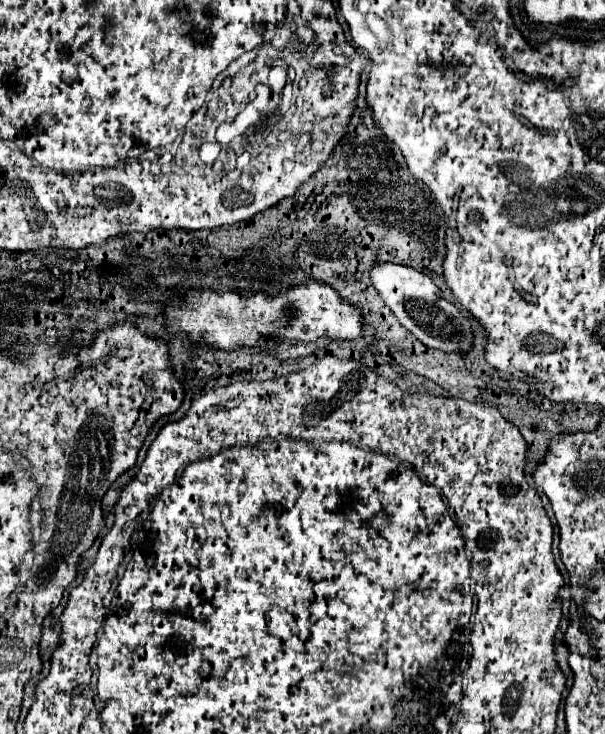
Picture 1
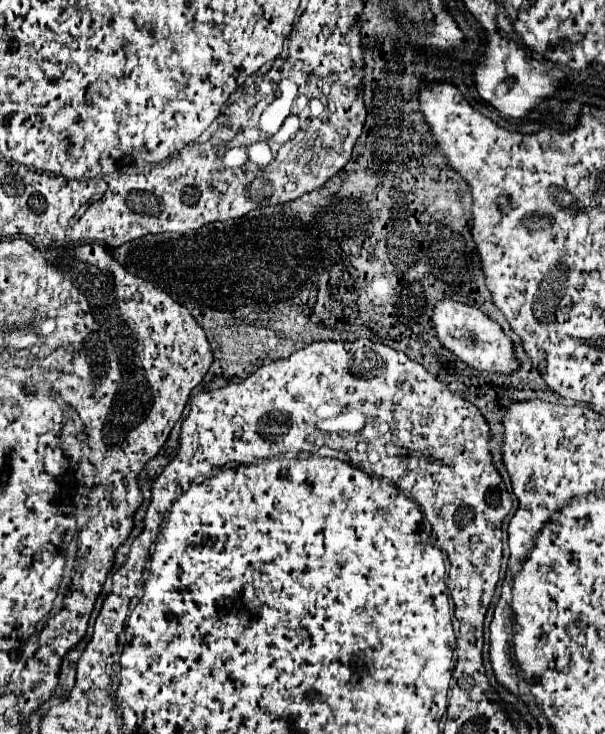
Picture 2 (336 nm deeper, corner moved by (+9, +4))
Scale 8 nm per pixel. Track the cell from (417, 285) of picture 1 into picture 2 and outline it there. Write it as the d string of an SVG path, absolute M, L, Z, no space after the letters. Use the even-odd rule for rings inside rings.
M438 300L434 304L432 324L436 330L436 336L444 348L448 348L458 360L464 364L476 368L476 370L488 370L488 372L514 372L518 370L518 360L512 352L510 338L502 332L500 324L490 320L484 312L480 312L476 306L468 306L456 300Z

